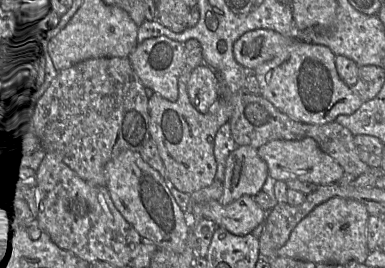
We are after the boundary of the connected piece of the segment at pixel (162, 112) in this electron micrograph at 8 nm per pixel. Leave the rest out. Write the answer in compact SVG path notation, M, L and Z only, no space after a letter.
M196 39L187 40L185 63L178 80L178 99L175 102L153 93L148 98L150 117L150 136L157 146L159 155L166 169L166 182L181 192L191 194L210 186L215 180L217 162L214 156L215 136L219 128L227 123L233 107L229 101L219 97L209 112L202 114L190 102L187 82L192 71L203 63L202 48Z

